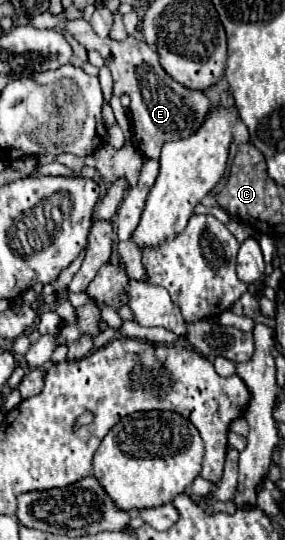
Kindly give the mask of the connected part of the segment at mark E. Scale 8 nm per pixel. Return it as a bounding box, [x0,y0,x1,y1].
[65,19,211,159]

